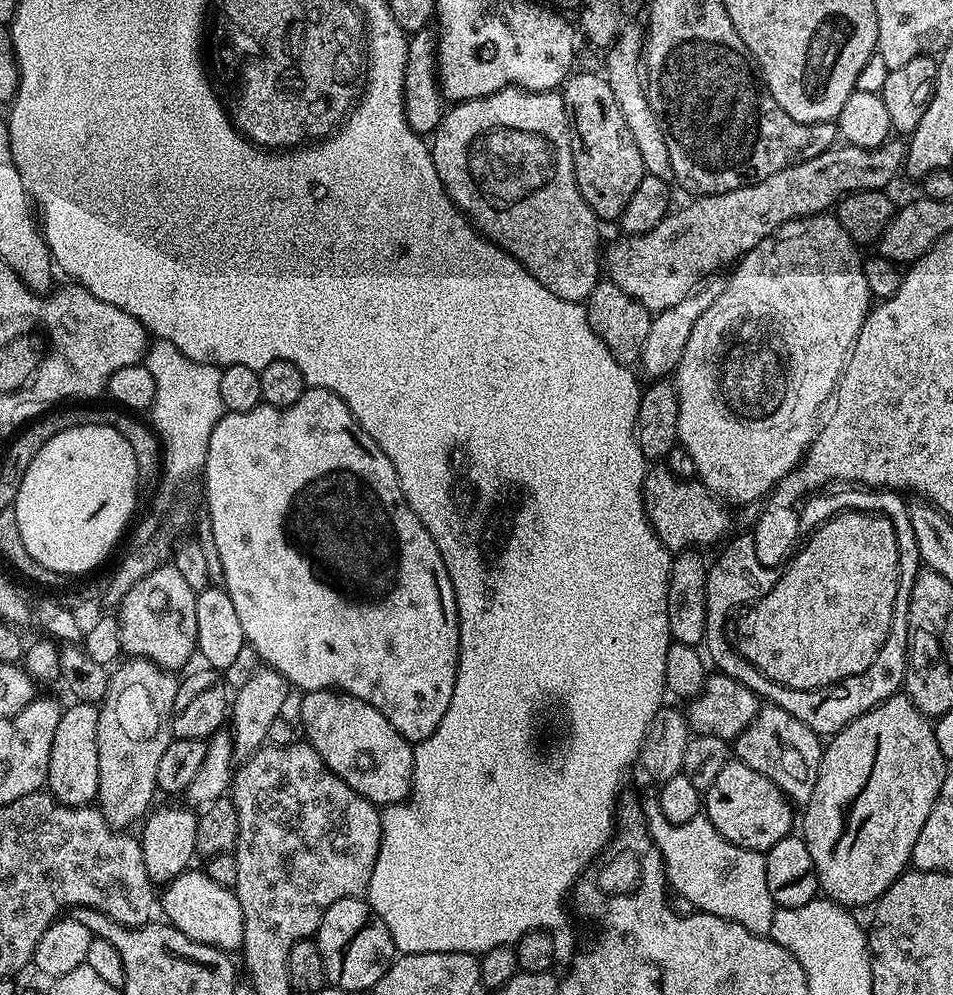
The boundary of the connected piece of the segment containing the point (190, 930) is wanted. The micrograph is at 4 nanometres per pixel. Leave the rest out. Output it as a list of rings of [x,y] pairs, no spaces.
[[[189,870],[174,878],[162,888],[162,908],[167,923],[177,928],[182,934],[194,938],[194,942],[202,942],[206,946],[214,946],[229,954],[243,949],[244,919],[242,906],[238,902],[235,891],[218,885],[204,870]]]

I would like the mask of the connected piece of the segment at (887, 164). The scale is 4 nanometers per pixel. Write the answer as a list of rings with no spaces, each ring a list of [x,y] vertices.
[[[900,138],[889,139],[887,144],[877,148],[859,148],[853,144],[834,146],[814,158],[792,164],[778,174],[770,174],[770,178],[757,184],[748,184],[745,188],[730,190],[726,194],[693,199],[693,204],[686,205],[681,212],[669,211],[668,215],[662,218],[662,222],[658,222],[658,226],[654,226],[654,230],[650,230],[646,235],[625,235],[620,238],[624,240],[618,241],[617,244],[612,244],[609,248],[607,245],[607,279],[622,286],[622,290],[626,290],[630,298],[642,302],[642,306],[646,306],[653,314],[670,310],[670,306],[678,306],[682,298],[695,292],[709,274],[719,273],[716,272],[719,268],[727,269],[735,265],[741,256],[758,246],[758,242],[762,242],[767,236],[776,235],[776,231],[790,221],[800,220],[803,216],[827,213],[841,196],[849,196],[851,192],[887,189],[887,184],[896,175],[900,176],[905,167],[905,151],[905,141]]]

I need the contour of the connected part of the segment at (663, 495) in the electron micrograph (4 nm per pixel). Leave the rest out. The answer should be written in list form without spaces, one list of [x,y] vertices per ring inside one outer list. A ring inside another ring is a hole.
[[[667,466],[649,467],[645,474],[644,509],[657,538],[673,554],[700,546],[696,544],[712,544],[728,528],[729,509],[714,493],[699,479],[676,476]]]

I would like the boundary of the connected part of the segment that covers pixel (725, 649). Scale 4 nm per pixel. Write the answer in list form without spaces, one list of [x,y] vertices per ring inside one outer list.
[[[870,490],[867,496],[864,496],[864,504],[870,504],[879,515],[887,518],[894,526],[894,534],[898,538],[898,566],[900,567],[900,577],[898,578],[898,594],[894,602],[894,618],[890,626],[890,634],[886,634],[886,642],[882,646],[882,650],[878,650],[878,654],[874,658],[874,662],[870,662],[870,666],[866,666],[866,670],[862,670],[862,674],[854,674],[850,678],[846,678],[837,684],[831,684],[825,688],[815,688],[814,690],[794,690],[790,686],[782,686],[778,682],[774,682],[770,678],[766,678],[761,672],[753,666],[746,657],[741,656],[736,651],[733,641],[730,639],[730,632],[724,627],[729,627],[730,613],[732,610],[728,604],[732,604],[732,600],[724,600],[724,572],[720,572],[720,568],[708,569],[708,577],[706,578],[706,630],[704,631],[703,647],[708,648],[706,651],[707,659],[710,661],[717,673],[722,676],[729,676],[738,682],[742,682],[742,686],[746,686],[750,691],[755,692],[761,701],[767,702],[773,708],[781,708],[786,710],[786,714],[794,714],[794,718],[798,718],[798,722],[802,722],[802,726],[806,726],[811,732],[815,732],[821,738],[831,738],[840,733],[844,727],[850,722],[854,722],[862,714],[866,714],[872,708],[876,708],[883,700],[889,700],[890,697],[897,695],[904,687],[904,675],[907,672],[907,630],[908,630],[908,611],[910,610],[911,588],[914,586],[915,576],[919,574],[922,567],[922,561],[918,554],[918,542],[914,542],[914,526],[910,526],[910,514],[908,513],[908,504],[905,497],[896,490]]]

